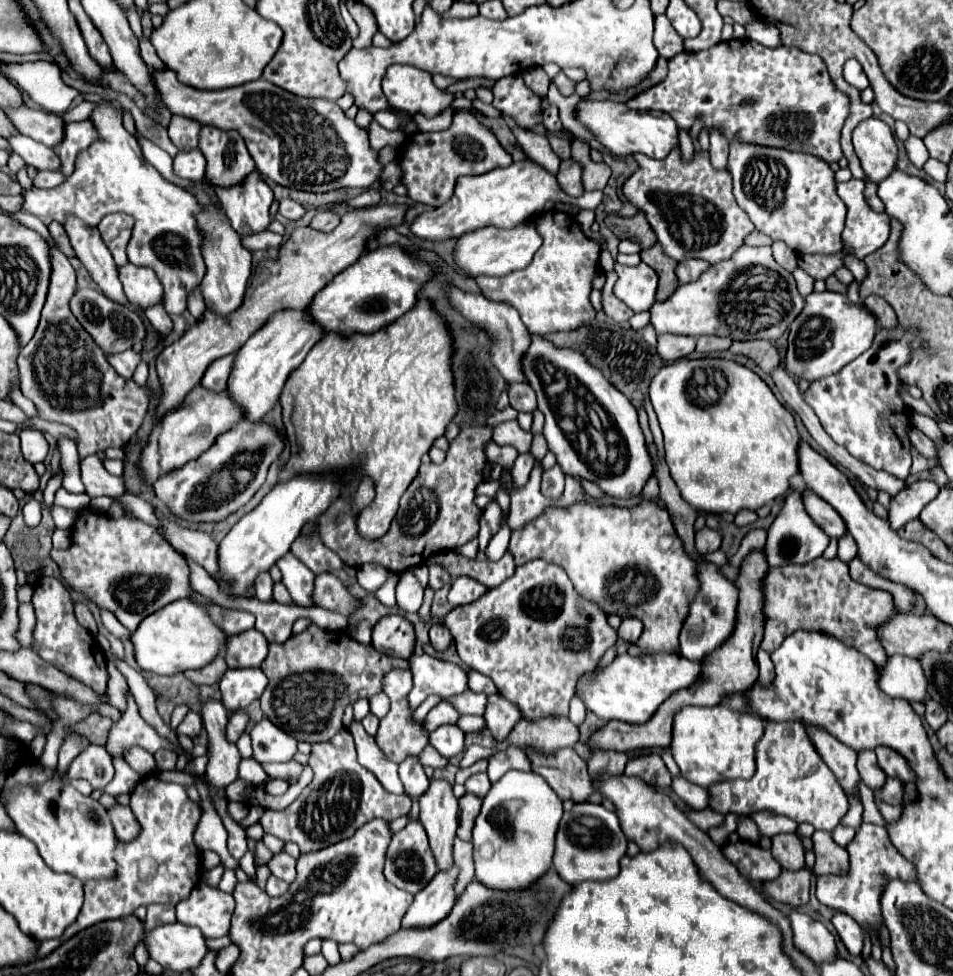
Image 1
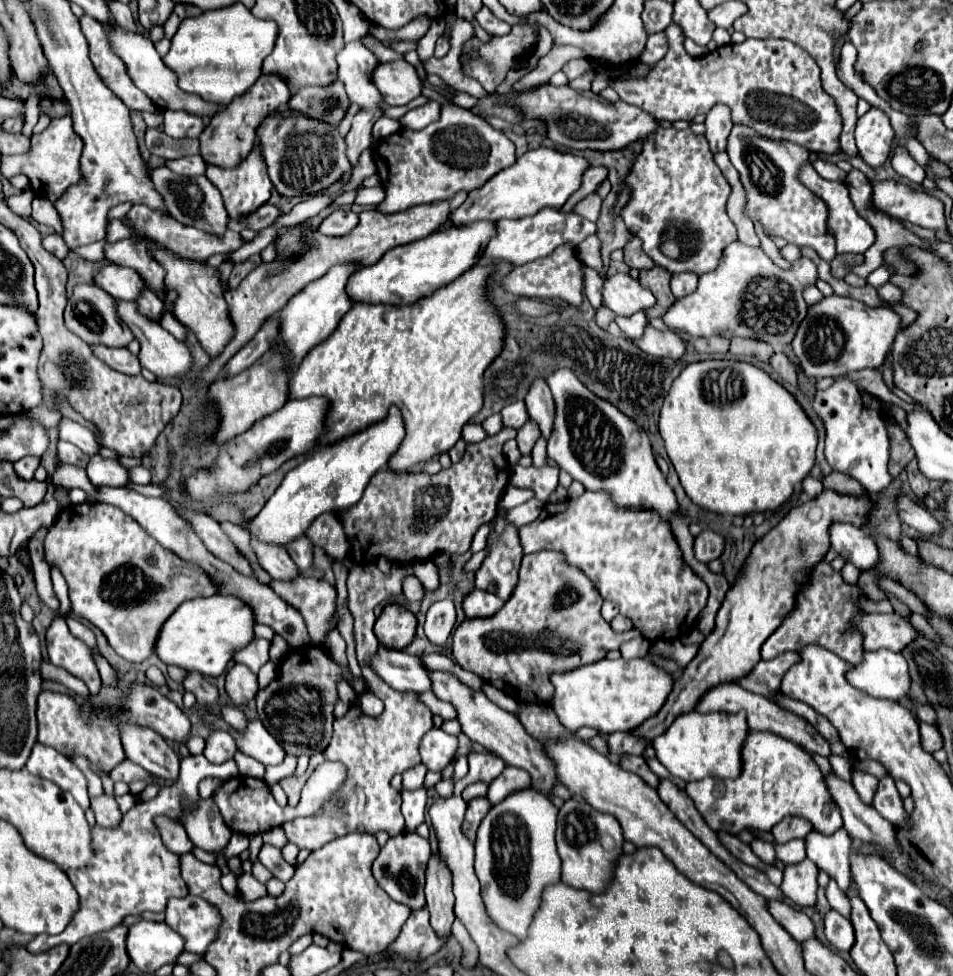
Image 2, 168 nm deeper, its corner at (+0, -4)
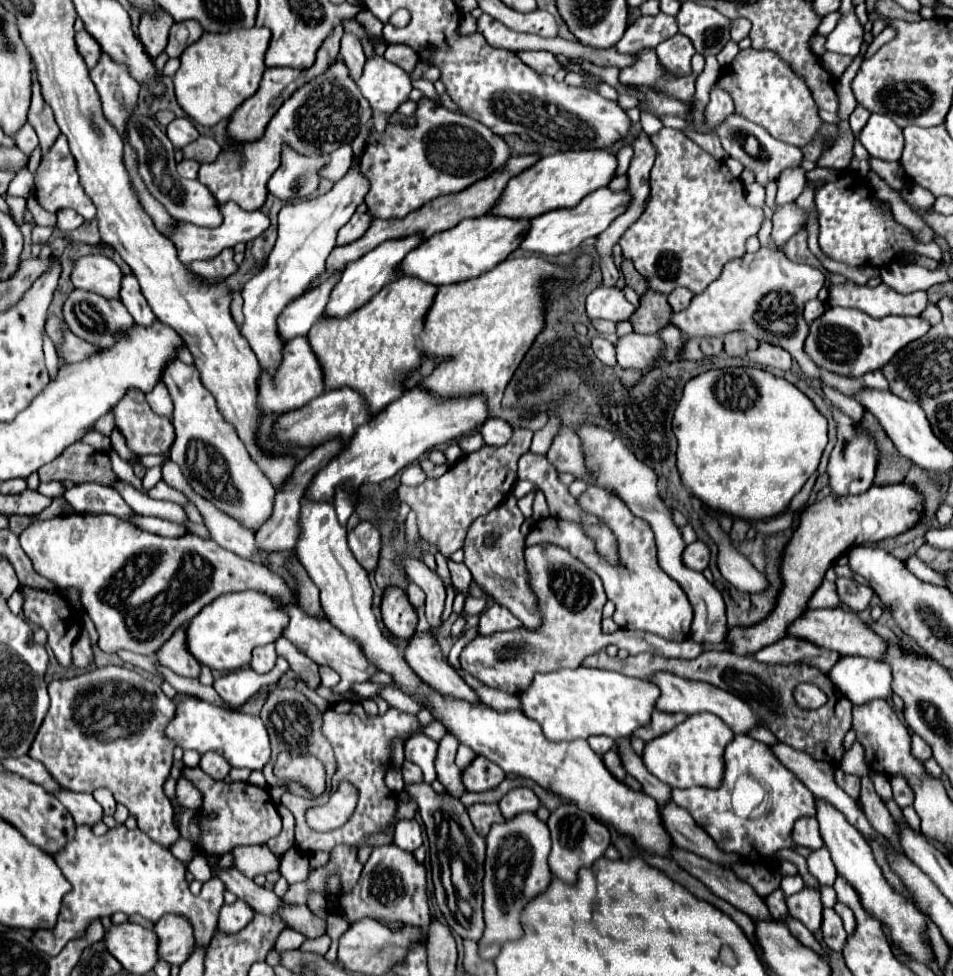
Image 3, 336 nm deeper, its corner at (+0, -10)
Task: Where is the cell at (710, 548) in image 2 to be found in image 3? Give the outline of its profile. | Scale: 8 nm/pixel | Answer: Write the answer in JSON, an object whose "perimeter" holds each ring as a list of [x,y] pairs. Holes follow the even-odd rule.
{"perimeter":[[[696,540],[694,544],[688,544],[682,552],[684,566],[688,566],[690,570],[696,570],[696,572],[702,572],[708,566],[708,560],[710,560],[710,550],[700,540]]]}

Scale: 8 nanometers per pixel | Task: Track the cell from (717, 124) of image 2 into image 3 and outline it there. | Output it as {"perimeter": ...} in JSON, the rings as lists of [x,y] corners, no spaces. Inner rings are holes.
{"perimeter":[[[714,84],[710,90],[710,102],[706,106],[708,124],[716,126],[718,122],[722,122],[722,118],[730,116],[730,112],[734,112],[734,102],[732,102],[730,94],[726,90],[722,90],[718,84]]]}

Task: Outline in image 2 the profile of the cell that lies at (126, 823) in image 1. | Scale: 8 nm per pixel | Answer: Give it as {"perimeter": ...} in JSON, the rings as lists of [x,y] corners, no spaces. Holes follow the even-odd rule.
{"perimeter":[[[98,796],[98,798],[90,798],[90,806],[94,810],[96,822],[102,828],[116,828],[122,822],[122,812],[116,804],[116,800],[112,796]]]}

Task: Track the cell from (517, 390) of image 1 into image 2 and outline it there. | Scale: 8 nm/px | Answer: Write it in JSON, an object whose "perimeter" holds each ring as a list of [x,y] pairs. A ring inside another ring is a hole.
{"perimeter":[[[518,400],[514,404],[508,404],[506,408],[502,408],[502,420],[504,420],[504,426],[510,426],[510,428],[520,428],[522,424],[528,422],[528,410],[526,410],[526,404],[524,400]]]}

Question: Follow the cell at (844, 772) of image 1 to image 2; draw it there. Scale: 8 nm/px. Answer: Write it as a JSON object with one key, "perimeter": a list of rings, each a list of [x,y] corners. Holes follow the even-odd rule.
{"perimeter":[[[718,684],[716,688],[708,690],[704,694],[704,698],[700,700],[700,704],[696,706],[696,712],[728,712],[728,714],[744,712],[750,730],[768,730],[768,732],[774,732],[774,734],[778,734],[782,738],[788,738],[788,740],[796,742],[798,746],[802,746],[810,754],[830,756],[828,740],[822,738],[822,734],[804,716],[798,716],[798,714],[788,712],[788,710],[782,710],[776,704],[772,704],[768,698],[744,690],[740,684]]]}

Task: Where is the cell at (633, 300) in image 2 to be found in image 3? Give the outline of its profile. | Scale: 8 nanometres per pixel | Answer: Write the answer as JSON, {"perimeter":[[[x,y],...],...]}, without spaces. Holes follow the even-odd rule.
{"perimeter":[[[596,288],[586,298],[586,312],[590,318],[604,318],[612,322],[628,320],[634,314],[634,306],[624,298],[622,290]]]}

